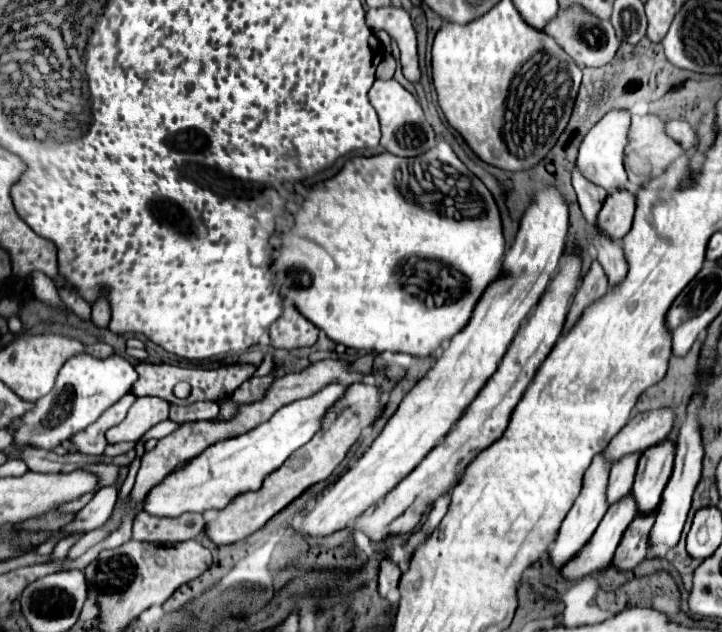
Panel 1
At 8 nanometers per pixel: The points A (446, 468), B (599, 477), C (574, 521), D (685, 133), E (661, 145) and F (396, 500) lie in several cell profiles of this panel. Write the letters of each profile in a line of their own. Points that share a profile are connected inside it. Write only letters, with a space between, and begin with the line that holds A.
A F
B C
D
E

